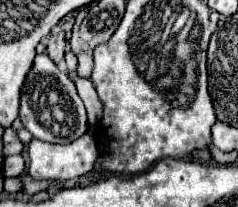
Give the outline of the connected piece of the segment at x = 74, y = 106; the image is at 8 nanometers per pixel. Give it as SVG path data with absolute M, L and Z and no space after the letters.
M46 53L36 55L34 65L26 75L20 97L20 121L36 139L50 143L68 143L70 139L78 139L82 133L86 133L86 109L74 83L68 79L68 73L60 71Z

